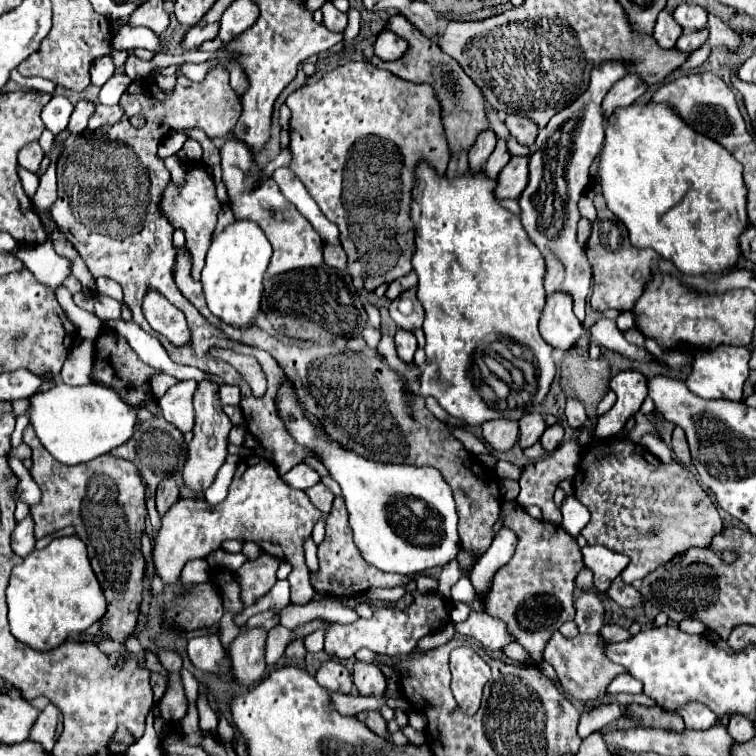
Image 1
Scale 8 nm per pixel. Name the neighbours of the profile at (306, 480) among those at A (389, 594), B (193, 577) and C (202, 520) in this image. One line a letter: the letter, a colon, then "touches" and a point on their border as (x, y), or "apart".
A: apart
B: apart
C: touches (291, 485)

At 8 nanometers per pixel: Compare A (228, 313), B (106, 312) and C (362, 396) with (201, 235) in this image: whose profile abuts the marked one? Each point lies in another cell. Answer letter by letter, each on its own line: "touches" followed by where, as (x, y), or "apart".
A: touches (204, 261)
B: apart
C: touches (190, 266)

